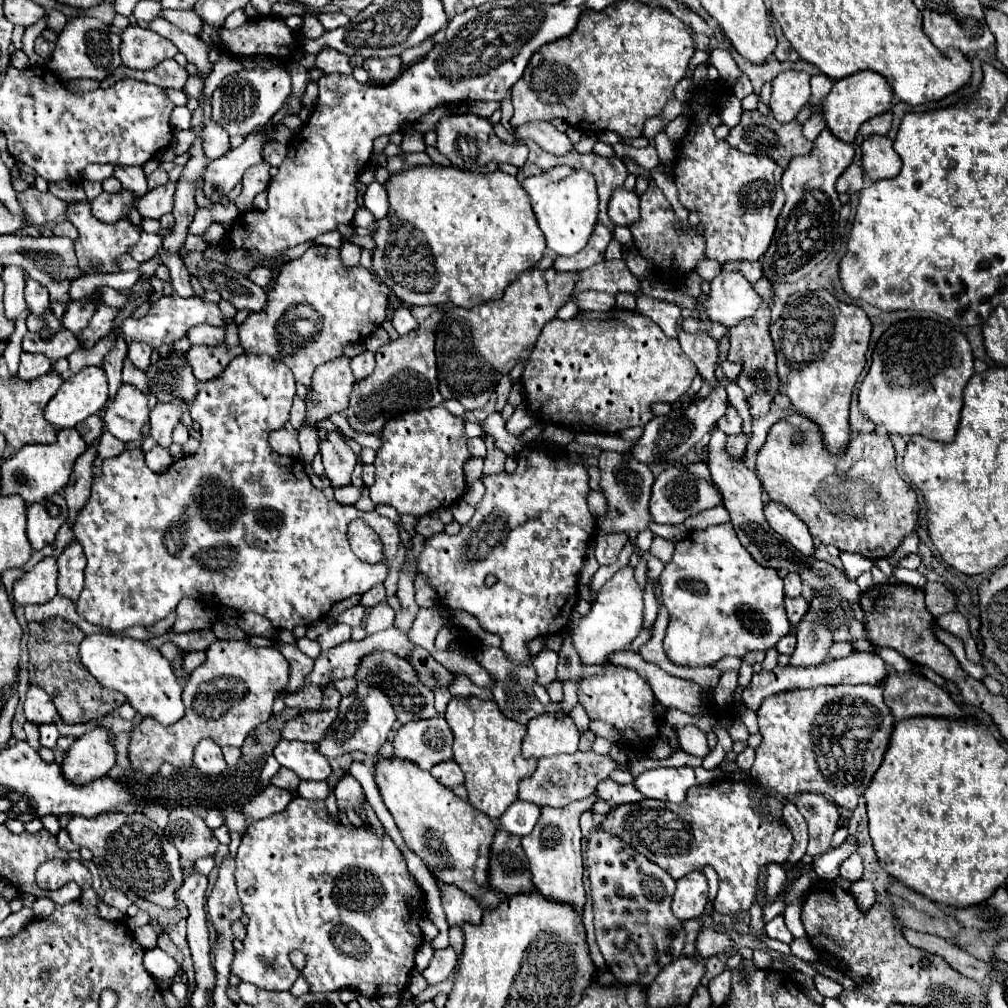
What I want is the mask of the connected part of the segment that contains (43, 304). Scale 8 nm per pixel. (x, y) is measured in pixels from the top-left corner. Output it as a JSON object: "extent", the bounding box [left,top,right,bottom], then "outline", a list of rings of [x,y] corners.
{"extent":[25,275,51,317],"outline":[[[25,275],[25,301],[31,315],[43,317],[51,311],[49,291],[45,291],[45,287],[41,287],[41,283],[37,283],[35,279],[29,279],[29,275]]]}

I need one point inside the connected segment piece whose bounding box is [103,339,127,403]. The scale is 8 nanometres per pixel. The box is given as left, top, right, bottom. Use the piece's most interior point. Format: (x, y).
(114, 361)

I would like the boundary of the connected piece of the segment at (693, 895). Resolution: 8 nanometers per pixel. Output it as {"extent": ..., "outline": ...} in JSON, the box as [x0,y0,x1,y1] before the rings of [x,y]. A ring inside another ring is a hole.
{"extent":[671,871,707,919],"outline":[[[693,871],[677,881],[677,891],[673,895],[671,909],[681,919],[701,917],[707,905],[707,877],[701,871]]]}

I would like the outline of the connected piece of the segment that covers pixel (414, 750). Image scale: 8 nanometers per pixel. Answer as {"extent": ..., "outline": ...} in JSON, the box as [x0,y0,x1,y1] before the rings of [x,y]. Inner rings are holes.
{"extent":[393,717,453,769],"outline":[[[433,717],[433,719],[423,719],[423,721],[413,721],[407,725],[401,725],[395,741],[393,741],[393,755],[401,757],[401,759],[409,759],[415,765],[419,765],[421,769],[431,769],[433,765],[441,763],[441,761],[451,761],[453,759],[453,733],[447,725],[447,721],[443,717]]]}

